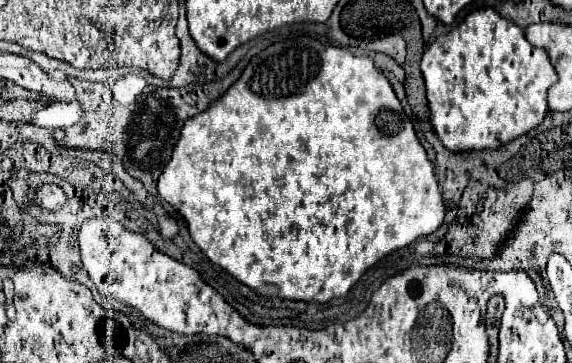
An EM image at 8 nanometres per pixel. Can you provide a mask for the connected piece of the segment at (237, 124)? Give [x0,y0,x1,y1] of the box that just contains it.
[157,37,445,303]

